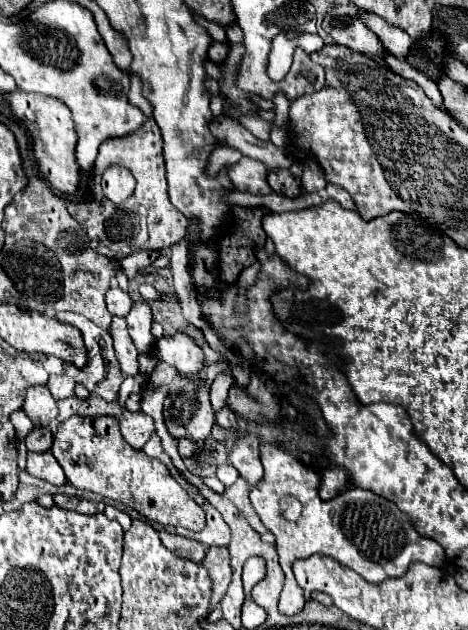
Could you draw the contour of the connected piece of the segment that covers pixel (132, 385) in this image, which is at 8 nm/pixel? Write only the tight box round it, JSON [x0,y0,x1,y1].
[118,376,146,404]

